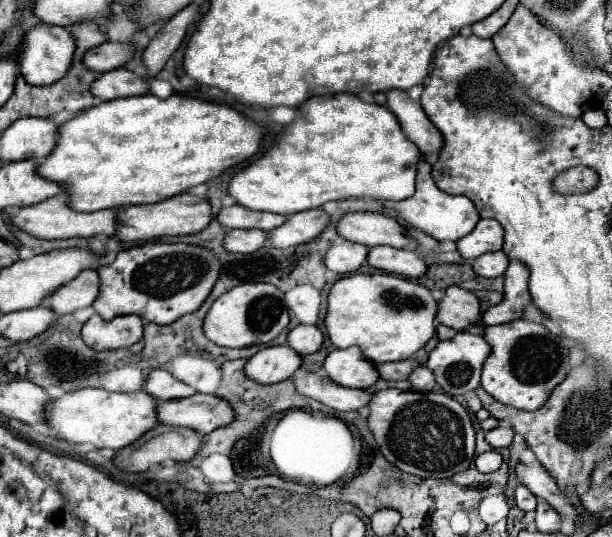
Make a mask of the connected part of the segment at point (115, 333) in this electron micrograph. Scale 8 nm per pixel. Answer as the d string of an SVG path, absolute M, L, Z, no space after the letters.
M93 314L83 326L83 340L95 350L115 350L129 348L143 338L143 320L139 316L117 316L113 320L103 320Z

